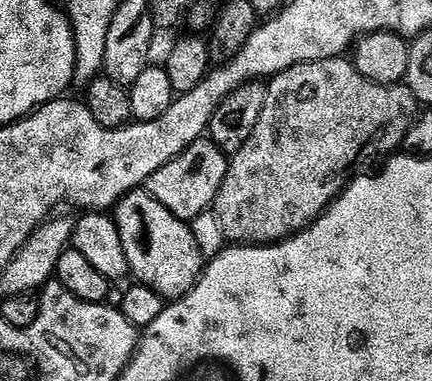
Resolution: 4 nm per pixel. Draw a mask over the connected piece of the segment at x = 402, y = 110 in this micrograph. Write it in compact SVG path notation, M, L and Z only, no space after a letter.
M345 56L309 61L269 78L264 111L260 111L256 131L229 158L226 178L212 206L223 238L234 245L273 245L275 241L293 237L319 217L346 188L350 168L357 161L377 153L393 154L401 146L415 116L416 102L408 86L372 83Z

